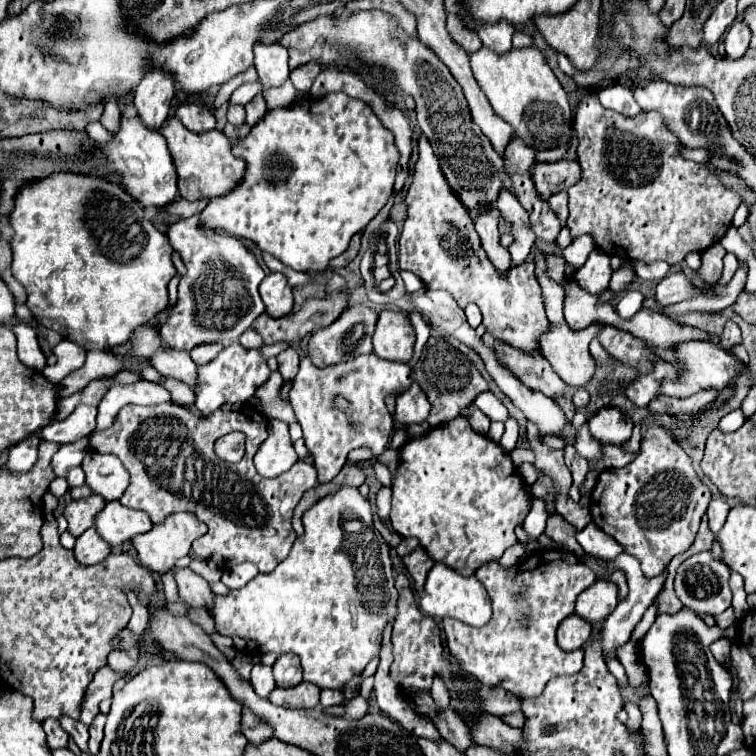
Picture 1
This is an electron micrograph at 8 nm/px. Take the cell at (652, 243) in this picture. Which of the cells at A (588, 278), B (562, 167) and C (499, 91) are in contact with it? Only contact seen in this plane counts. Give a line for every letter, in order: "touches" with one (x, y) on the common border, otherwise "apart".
A: touches (602, 252)
B: touches (580, 174)
C: touches (572, 126)

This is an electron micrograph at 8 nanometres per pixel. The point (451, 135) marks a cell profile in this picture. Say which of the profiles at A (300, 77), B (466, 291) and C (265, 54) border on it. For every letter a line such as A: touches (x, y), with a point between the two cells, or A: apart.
A: touches (307, 63)
B: touches (445, 178)
C: touches (288, 55)

